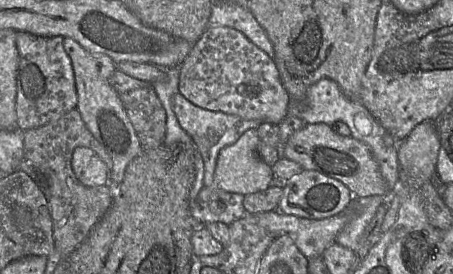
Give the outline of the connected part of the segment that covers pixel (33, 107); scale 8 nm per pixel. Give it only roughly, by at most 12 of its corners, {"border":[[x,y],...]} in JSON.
{"border":[[16,32],[21,132],[77,108],[64,37]]}

